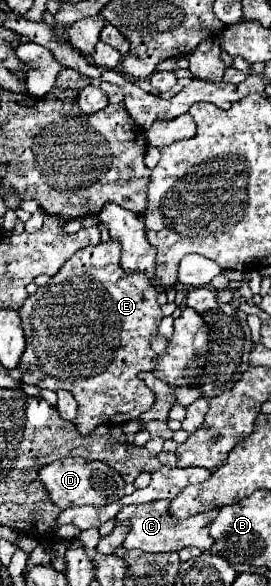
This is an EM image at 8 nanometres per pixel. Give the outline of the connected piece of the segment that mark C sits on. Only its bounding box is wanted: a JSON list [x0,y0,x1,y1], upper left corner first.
[115,500,219,552]

